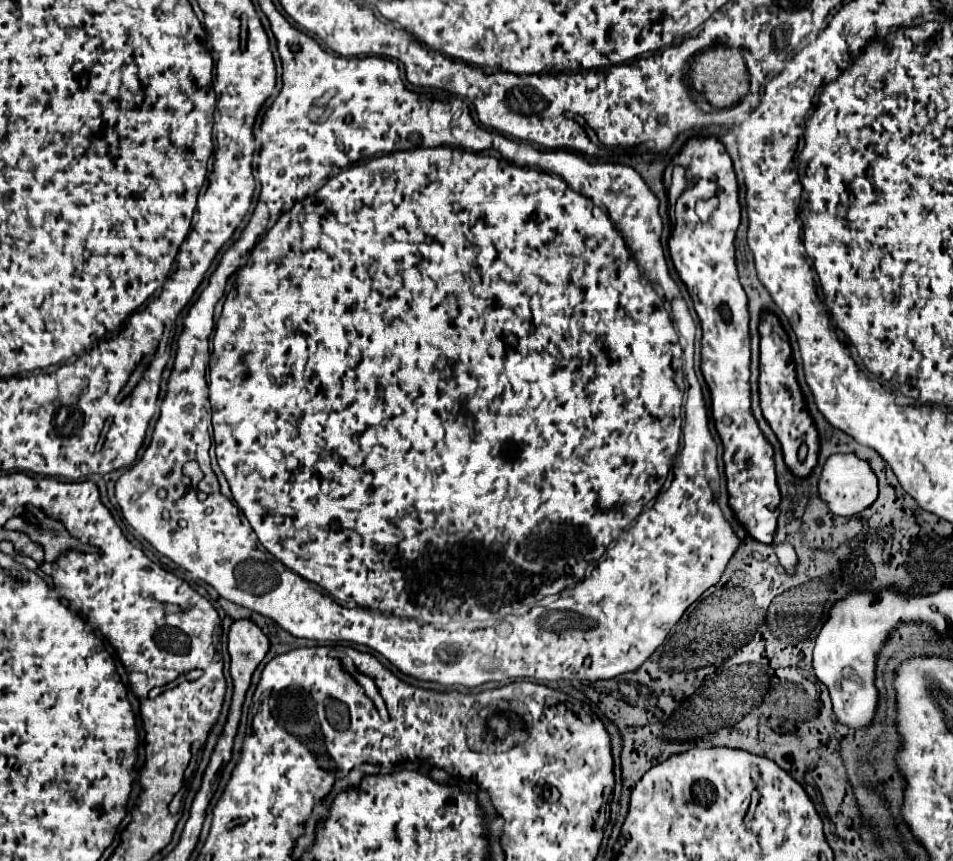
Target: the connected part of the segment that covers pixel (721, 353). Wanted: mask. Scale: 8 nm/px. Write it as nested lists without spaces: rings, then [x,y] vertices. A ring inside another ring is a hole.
[[[693,137],[689,139],[683,149],[673,157],[671,165],[683,165],[687,169],[687,187],[679,195],[675,205],[675,227],[669,237],[669,251],[673,265],[685,283],[695,311],[701,321],[703,339],[701,339],[701,373],[711,389],[711,413],[715,419],[715,429],[723,443],[723,461],[725,461],[725,475],[727,475],[727,489],[729,489],[729,505],[735,511],[735,517],[743,523],[751,537],[761,543],[771,543],[773,533],[777,529],[779,517],[779,489],[775,481],[775,461],[773,461],[773,447],[757,427],[757,421],[751,411],[751,395],[749,395],[749,311],[747,311],[747,297],[737,279],[735,267],[735,231],[739,227],[739,189],[737,177],[733,171],[733,161],[725,151],[723,143],[717,137]],[[717,197],[719,207],[711,213],[709,221],[703,223],[695,213],[695,201]]]

